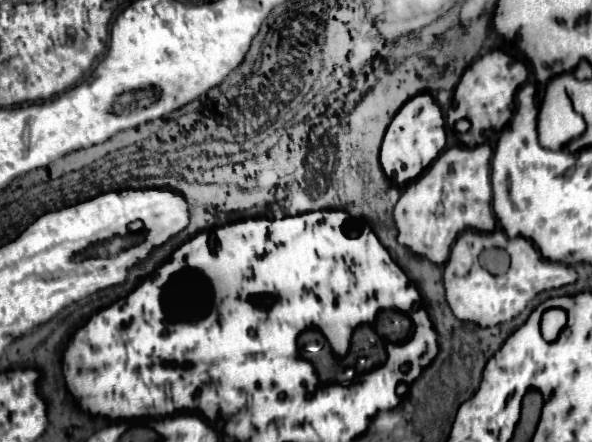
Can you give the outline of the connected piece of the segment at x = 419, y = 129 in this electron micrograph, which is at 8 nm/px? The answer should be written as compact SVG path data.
M416 95L398 111L398 115L392 119L382 151L380 151L380 165L384 175L398 187L406 187L412 179L422 175L444 151L446 147L446 129L444 129L444 119L440 113L440 107L434 103L432 95Z

